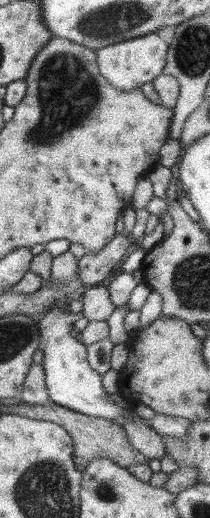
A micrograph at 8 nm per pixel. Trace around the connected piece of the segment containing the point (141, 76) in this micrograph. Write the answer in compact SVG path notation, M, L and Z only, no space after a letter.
M157 32L146 33L126 41L106 45L96 49L99 72L116 88L122 91L132 91L140 88L144 82L151 82L163 74L169 44L158 36Z

